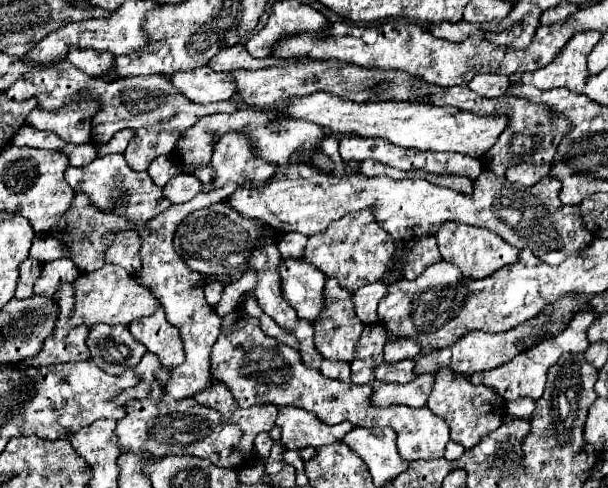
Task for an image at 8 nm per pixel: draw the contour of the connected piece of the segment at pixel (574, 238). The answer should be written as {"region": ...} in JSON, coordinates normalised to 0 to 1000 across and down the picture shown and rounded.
{"region":[[[480,336],[454,348],[447,369],[431,385],[414,373],[398,373],[388,393],[375,402],[375,418],[401,447],[421,447],[447,467],[493,475],[500,484],[533,475],[546,451],[556,451],[572,434],[615,422],[618,451],[655,500],[651,537],[645,541],[645,553],[632,561],[632,578],[645,582],[661,570],[661,541],[678,500],[688,488],[717,480],[734,451],[803,467],[852,512],[872,508],[898,541],[924,537],[931,525],[967,504],[967,496],[974,496],[974,475],[961,463],[954,426],[928,422],[918,410],[918,393],[921,373],[905,361],[878,381],[849,381],[832,365],[822,369],[822,361],[813,361],[806,348],[793,348],[789,365],[780,373],[780,398],[770,406],[750,389],[707,377],[704,369],[645,369],[638,361],[605,365],[599,357],[553,365],[516,340]]]}

